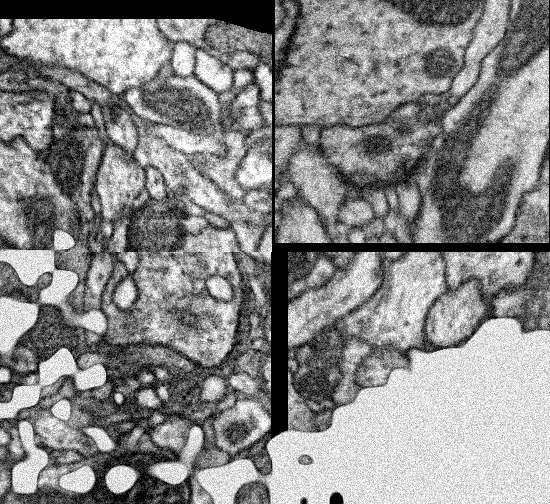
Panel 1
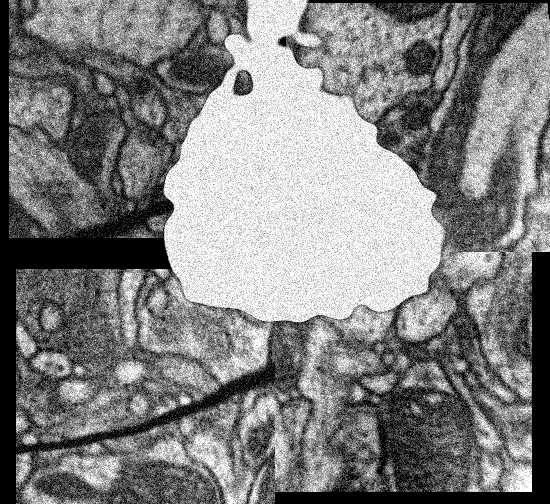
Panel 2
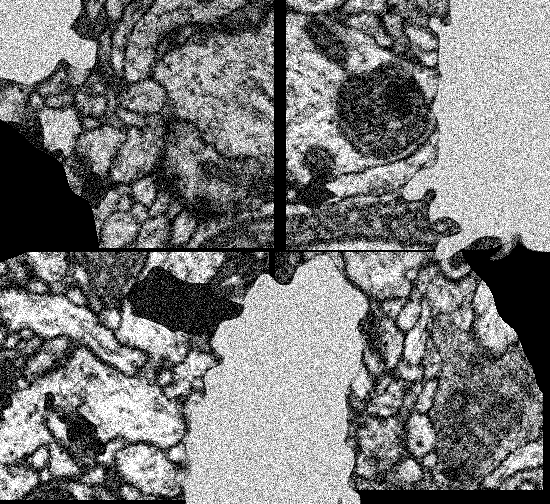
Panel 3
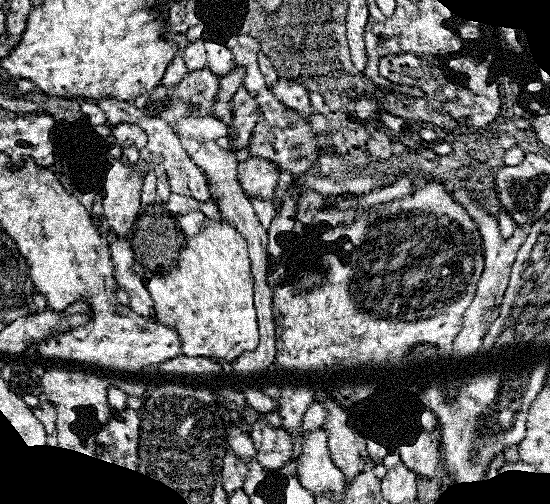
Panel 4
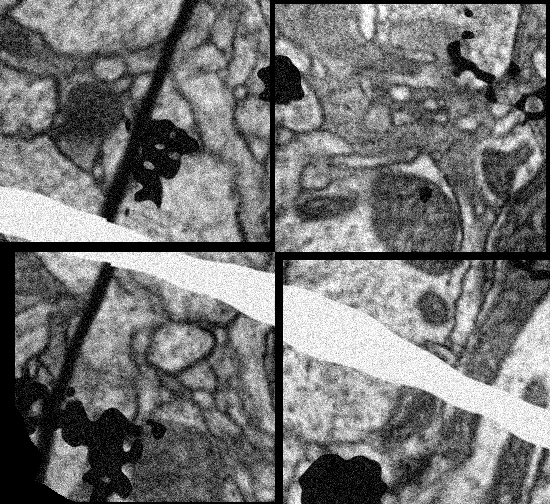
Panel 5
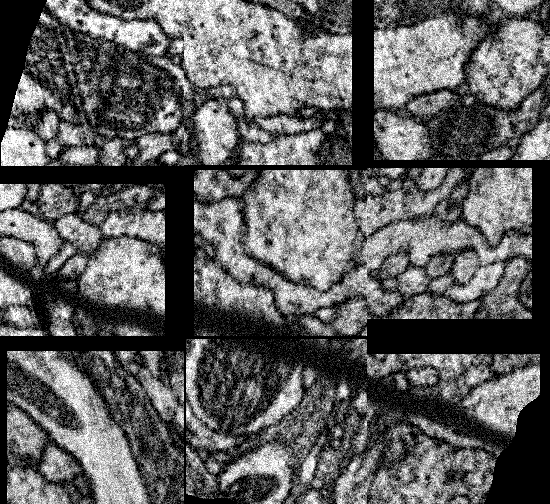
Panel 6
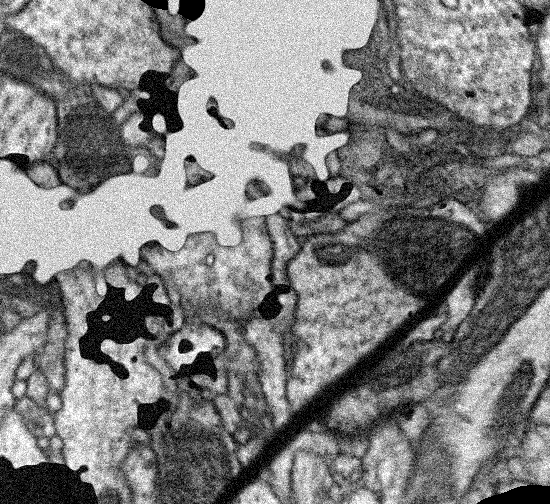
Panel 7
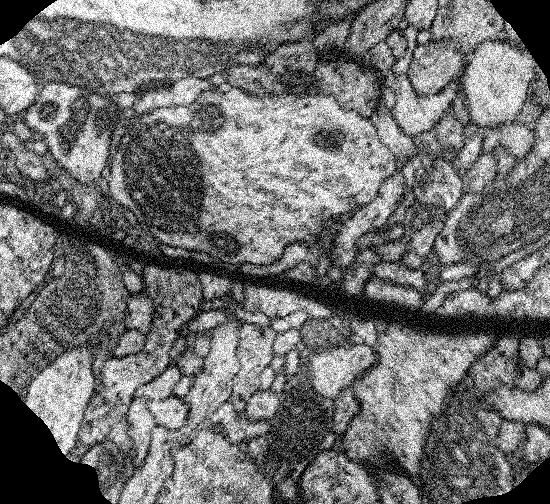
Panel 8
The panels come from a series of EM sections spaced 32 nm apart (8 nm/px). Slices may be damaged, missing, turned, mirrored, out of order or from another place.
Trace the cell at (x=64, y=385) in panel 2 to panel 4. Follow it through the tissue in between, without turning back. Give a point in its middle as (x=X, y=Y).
(x=319, y=124)

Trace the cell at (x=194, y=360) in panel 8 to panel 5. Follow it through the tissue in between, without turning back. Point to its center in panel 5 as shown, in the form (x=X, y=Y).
(x=225, y=28)

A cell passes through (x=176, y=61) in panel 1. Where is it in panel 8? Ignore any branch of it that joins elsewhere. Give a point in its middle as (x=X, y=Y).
(x=170, y=411)

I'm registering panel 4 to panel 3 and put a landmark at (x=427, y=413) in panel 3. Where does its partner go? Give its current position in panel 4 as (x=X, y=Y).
(x=279, y=76)

